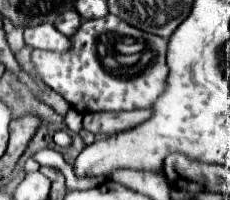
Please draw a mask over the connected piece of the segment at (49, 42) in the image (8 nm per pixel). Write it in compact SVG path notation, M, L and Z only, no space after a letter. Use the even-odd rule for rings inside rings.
M41 24L33 28L25 28L25 44L39 50L63 52L71 48L71 40L63 36L53 24Z

